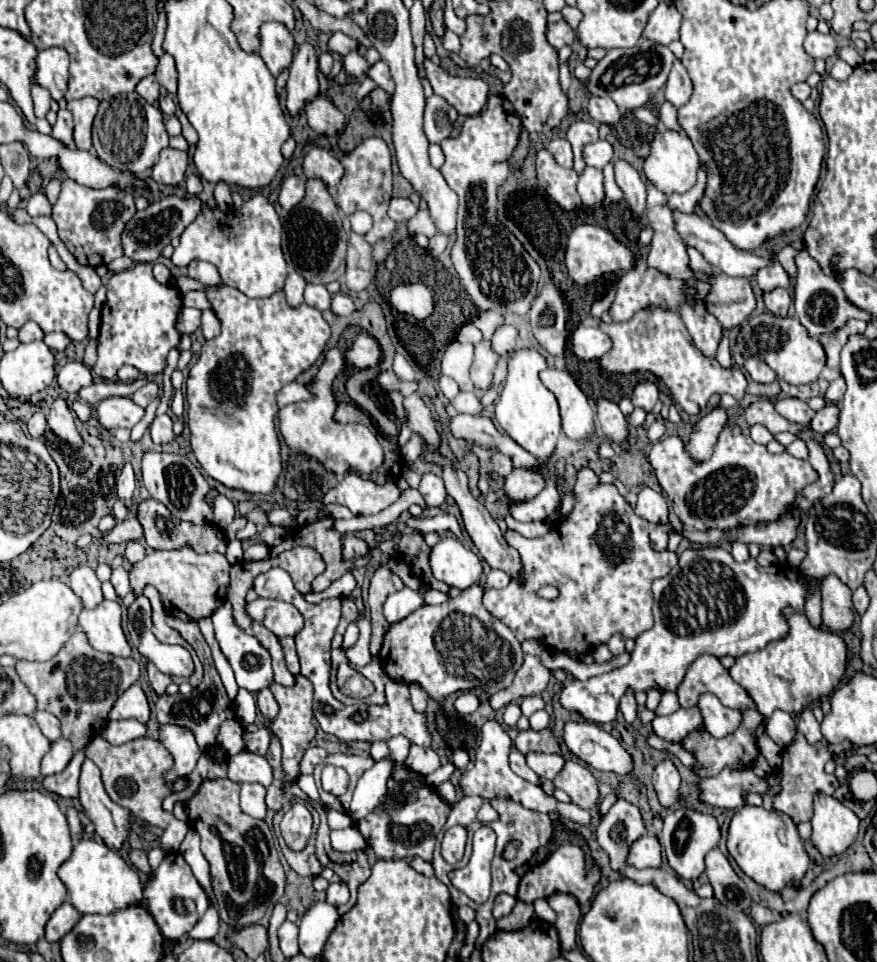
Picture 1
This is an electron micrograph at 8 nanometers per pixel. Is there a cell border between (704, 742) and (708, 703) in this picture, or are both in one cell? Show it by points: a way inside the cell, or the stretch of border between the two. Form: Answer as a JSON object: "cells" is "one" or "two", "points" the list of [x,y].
{"cells":"two","points":[[705,730],[712,737],[718,739],[727,737],[740,728],[743,721],[742,712]]}

